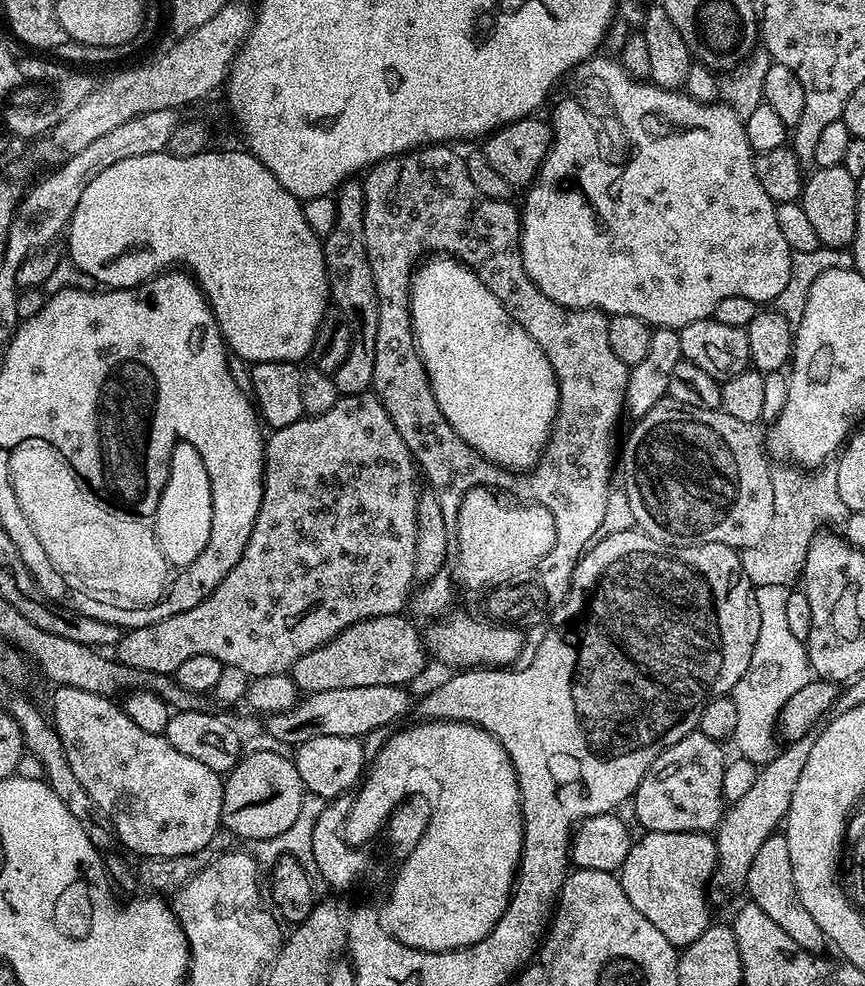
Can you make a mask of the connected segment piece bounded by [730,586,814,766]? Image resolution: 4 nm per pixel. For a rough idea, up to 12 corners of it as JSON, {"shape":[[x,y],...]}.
{"shape":[[762,586],[758,642],[730,693],[735,751],[777,754],[782,706],[814,676],[780,623],[789,586]]}

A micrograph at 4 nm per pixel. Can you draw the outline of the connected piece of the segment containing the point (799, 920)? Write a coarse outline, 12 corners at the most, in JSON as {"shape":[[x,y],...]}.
{"shape":[[783,834],[762,842],[747,899],[807,952],[823,953],[822,926],[794,886]]}

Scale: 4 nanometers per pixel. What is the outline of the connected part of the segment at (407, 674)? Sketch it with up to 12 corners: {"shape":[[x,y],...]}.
{"shape":[[371,616],[298,658],[301,693],[406,686],[426,644]]}

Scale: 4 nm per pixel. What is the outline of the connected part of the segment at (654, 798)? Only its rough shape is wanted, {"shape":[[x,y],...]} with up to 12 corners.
{"shape":[[699,730],[646,770],[644,832],[707,832],[726,811],[721,741]]}

